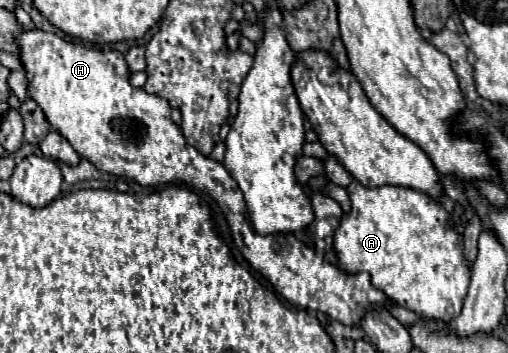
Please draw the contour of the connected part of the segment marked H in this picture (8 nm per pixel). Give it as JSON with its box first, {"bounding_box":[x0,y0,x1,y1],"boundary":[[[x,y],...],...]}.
{"bounding_box":[18,29,386,325],"boundary":[[[22,29],[22,33],[18,35],[18,57],[28,79],[28,99],[34,99],[42,107],[42,113],[52,129],[68,139],[80,157],[88,159],[100,171],[134,179],[140,185],[158,187],[164,183],[184,183],[192,189],[208,193],[222,209],[238,251],[260,275],[264,275],[272,283],[276,293],[286,301],[306,309],[322,311],[344,325],[356,325],[356,319],[360,319],[360,307],[368,307],[368,303],[380,303],[382,307],[386,303],[386,295],[370,283],[368,273],[346,273],[340,267],[322,261],[324,257],[320,253],[312,251],[292,233],[274,233],[264,237],[258,235],[252,229],[248,211],[242,203],[244,197],[236,187],[236,181],[228,175],[222,163],[200,155],[192,145],[186,143],[180,125],[176,125],[170,117],[170,103],[166,99],[130,85],[130,69],[120,51],[82,47],[64,41],[54,33],[40,29]]]}

